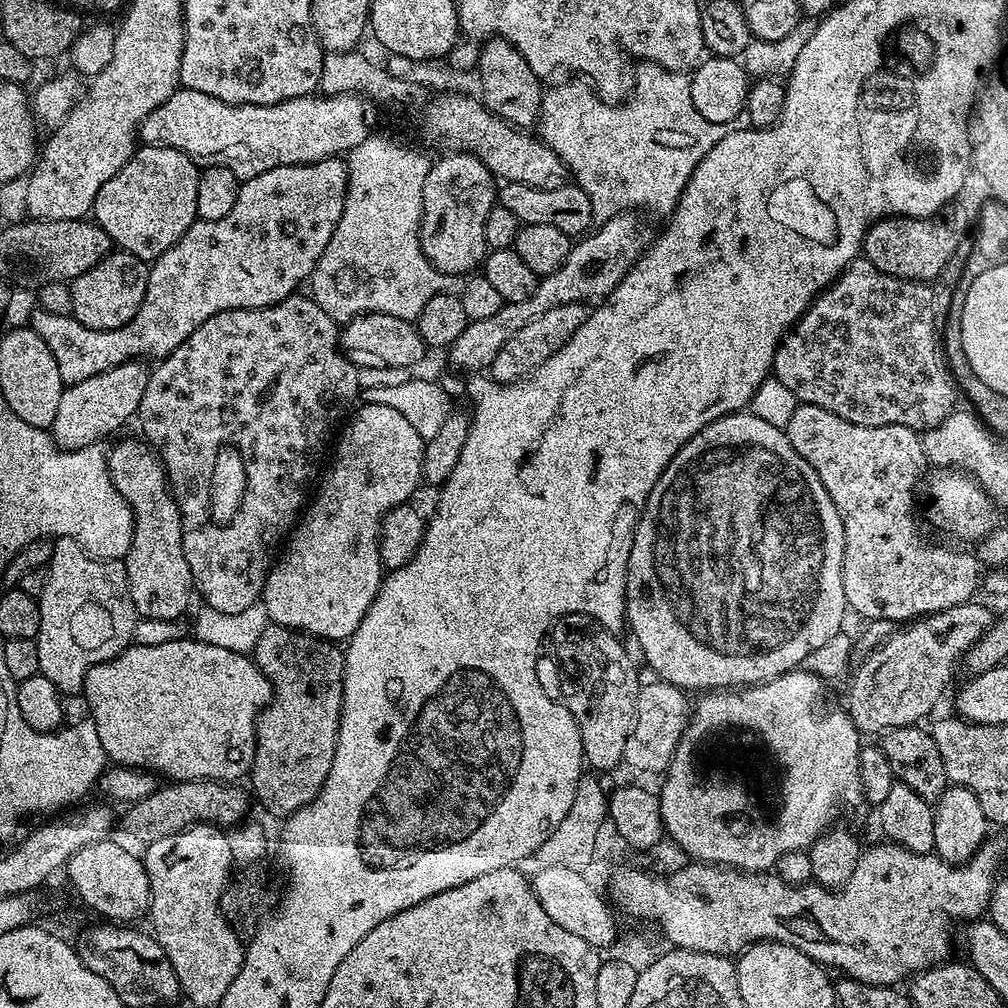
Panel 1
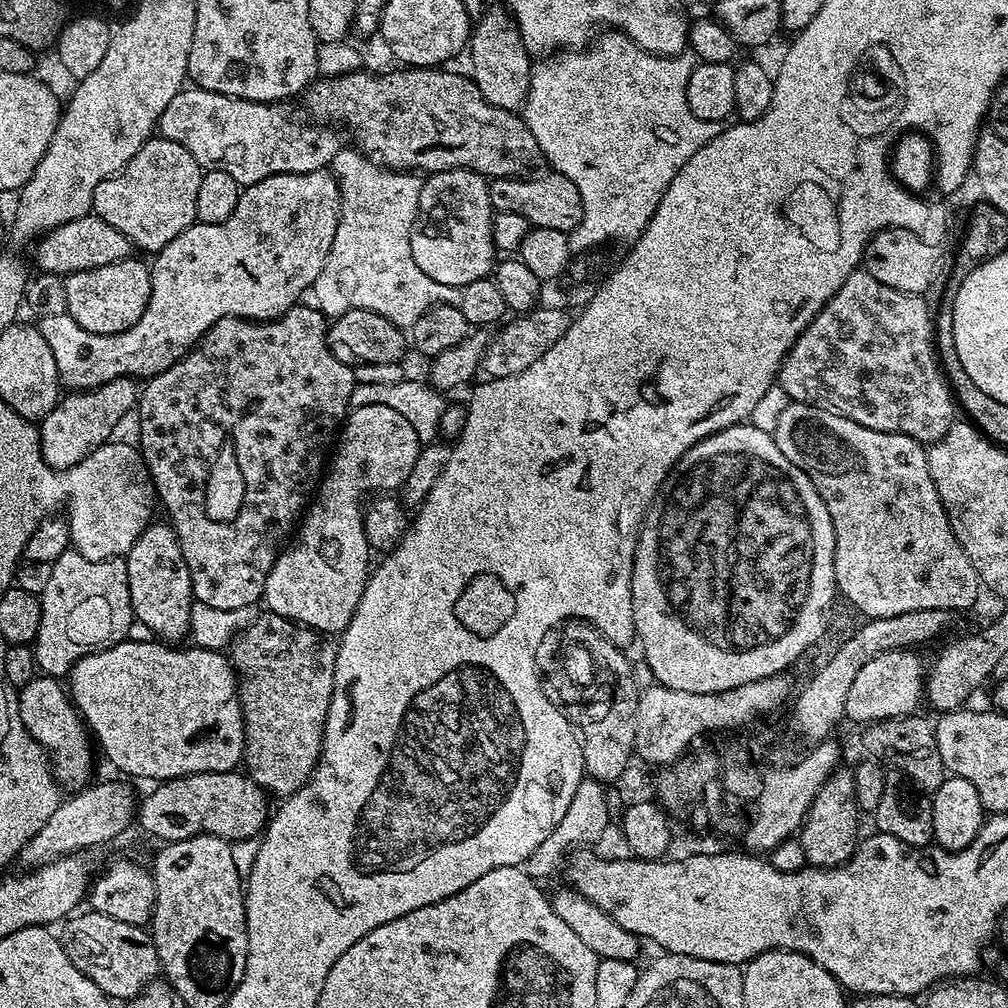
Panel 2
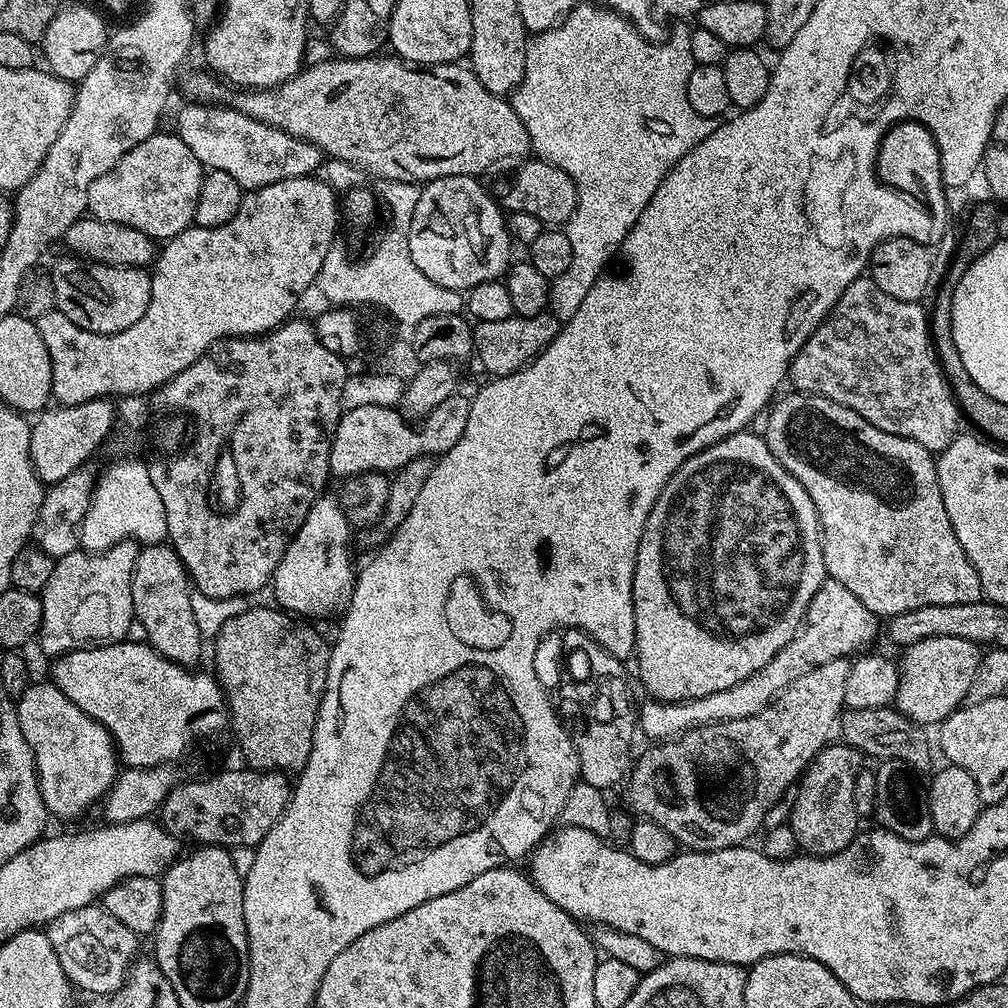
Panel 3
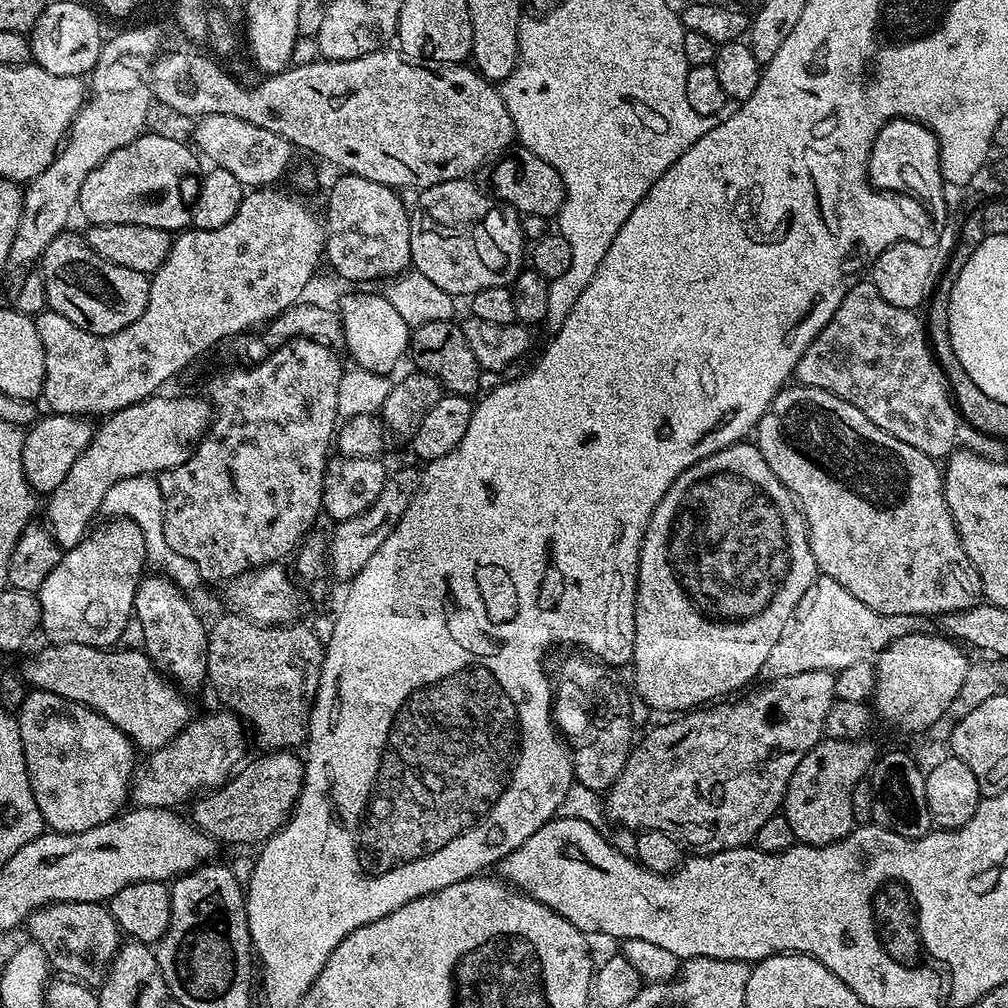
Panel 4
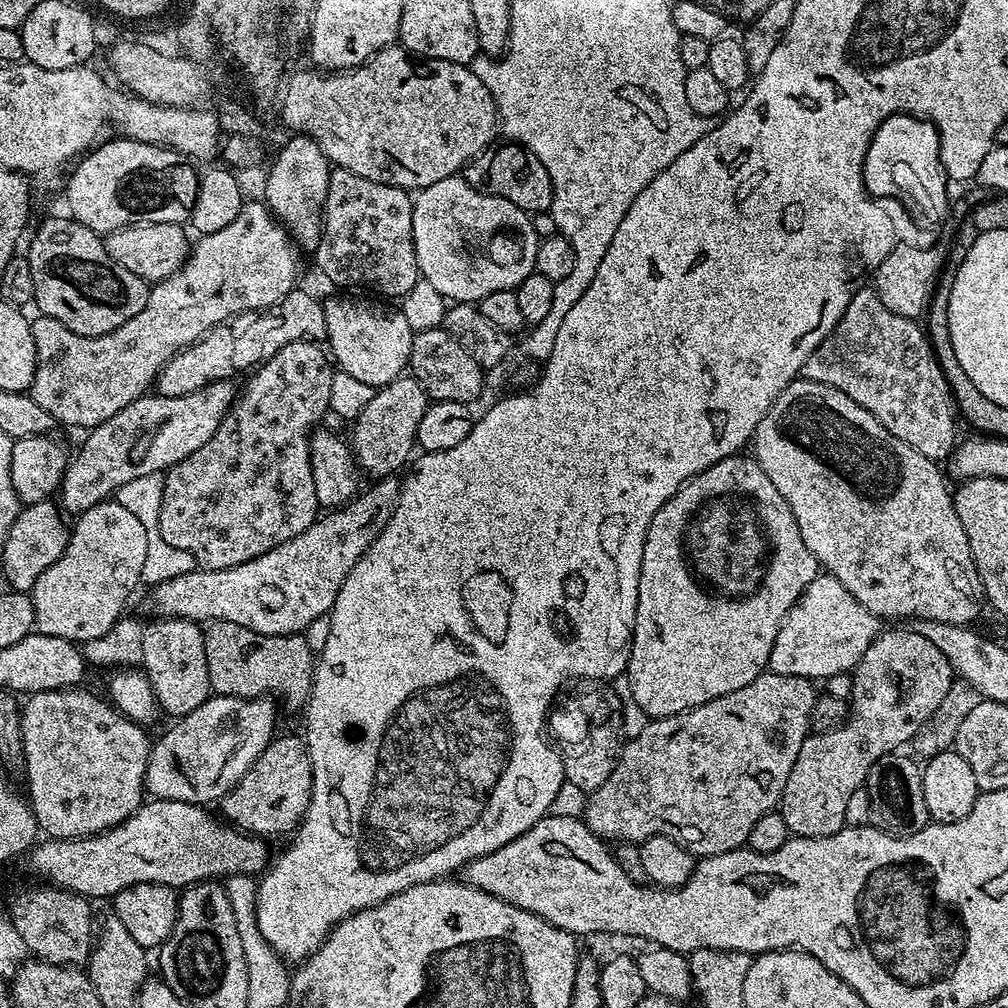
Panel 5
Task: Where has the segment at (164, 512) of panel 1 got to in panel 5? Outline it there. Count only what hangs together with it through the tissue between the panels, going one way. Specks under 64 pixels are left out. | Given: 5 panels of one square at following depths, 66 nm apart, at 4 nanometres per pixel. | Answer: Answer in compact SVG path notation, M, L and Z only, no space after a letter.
M177 616L149 621L144 624L142 634L142 671L154 690L159 711L169 712L172 718L190 714L213 695L210 670L206 670L204 628L195 620L183 620Z

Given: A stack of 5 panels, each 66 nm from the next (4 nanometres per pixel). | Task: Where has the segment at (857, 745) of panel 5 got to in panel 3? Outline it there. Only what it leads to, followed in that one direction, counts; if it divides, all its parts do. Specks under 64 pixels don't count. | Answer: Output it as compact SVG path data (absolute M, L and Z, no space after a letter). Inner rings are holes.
M922 638L922 642L903 649L902 655L898 660L900 681L894 707L915 724L936 726L967 701L970 682L980 669L982 648L966 642L966 638ZM843 742L829 743L804 769L804 775L795 785L796 797L792 800L792 817L790 823L794 830L794 838L798 838L798 849L810 856L829 856L838 854L838 850L846 850L850 842L858 835L858 817L854 810L854 778L862 770L862 753L857 748L851 748Z

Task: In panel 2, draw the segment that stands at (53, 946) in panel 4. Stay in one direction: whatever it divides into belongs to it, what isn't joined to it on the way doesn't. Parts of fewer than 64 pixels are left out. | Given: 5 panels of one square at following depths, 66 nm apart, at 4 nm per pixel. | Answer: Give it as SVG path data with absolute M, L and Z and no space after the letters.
M85 912L73 915L63 925L62 943L70 962L109 999L116 1002L132 999L146 984L153 983L162 970L151 933L141 925L121 922L101 912Z

